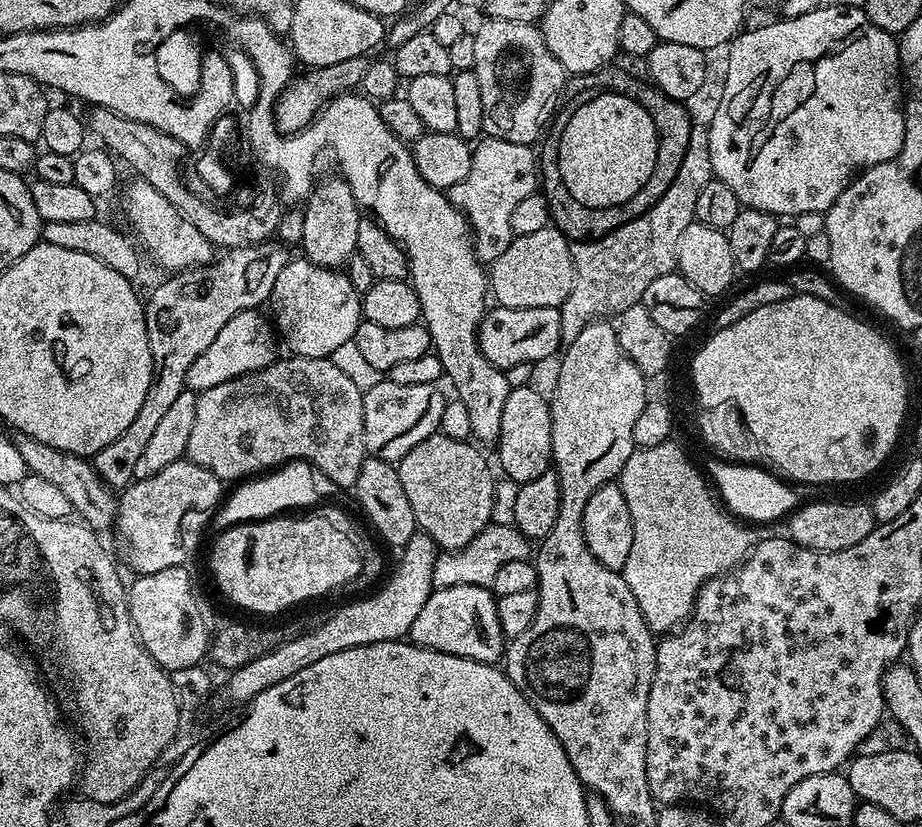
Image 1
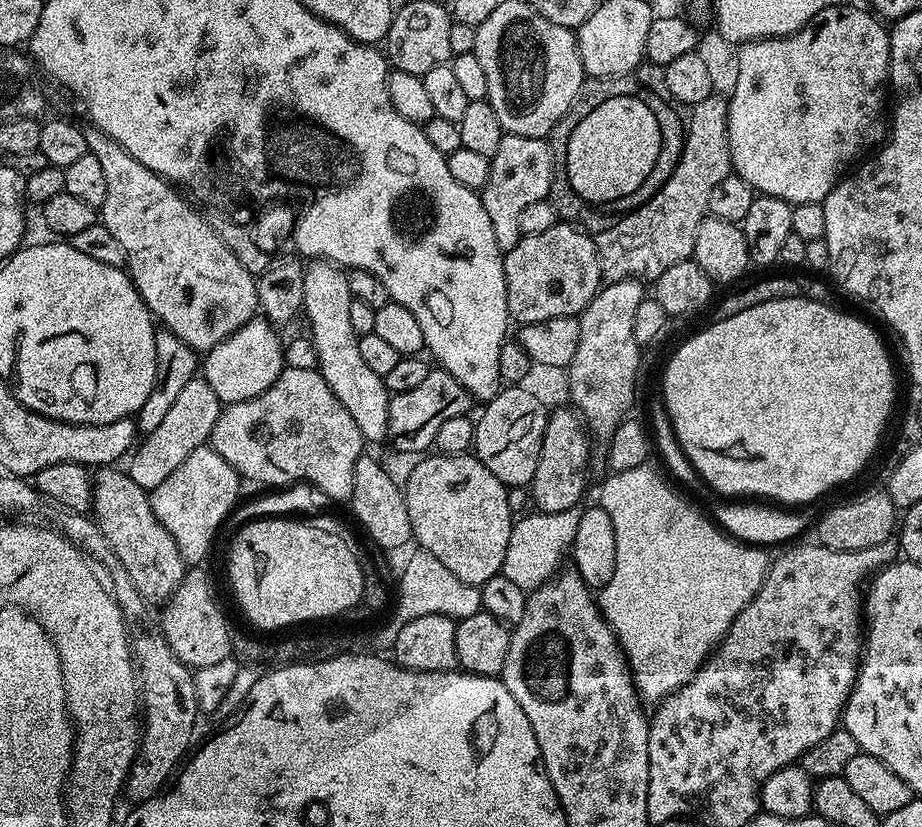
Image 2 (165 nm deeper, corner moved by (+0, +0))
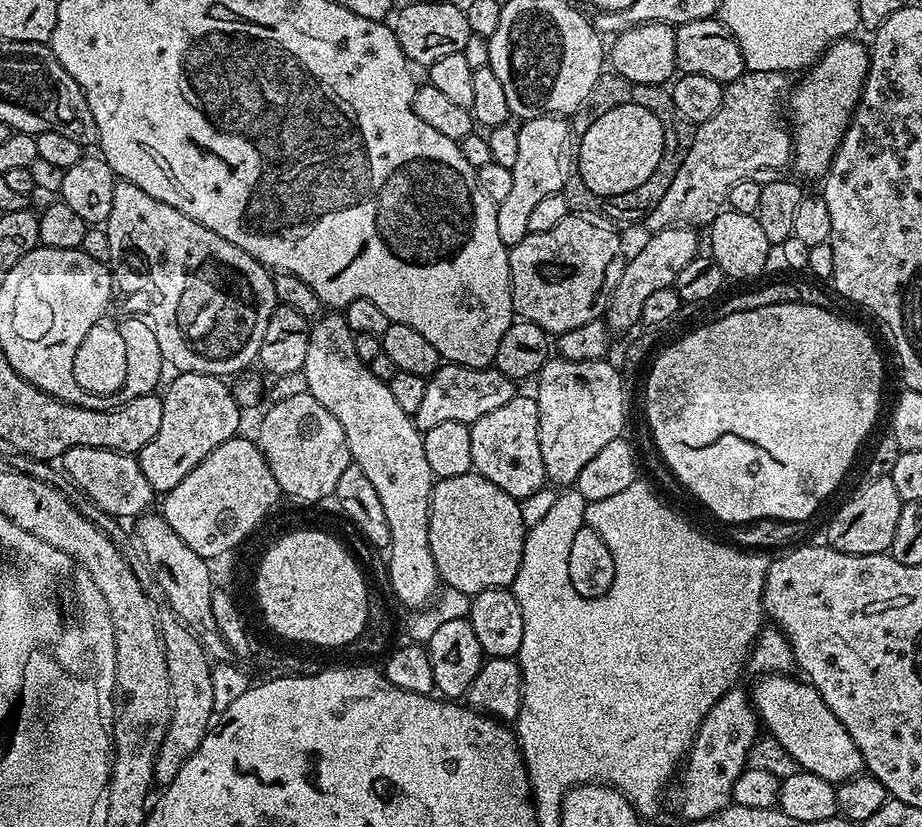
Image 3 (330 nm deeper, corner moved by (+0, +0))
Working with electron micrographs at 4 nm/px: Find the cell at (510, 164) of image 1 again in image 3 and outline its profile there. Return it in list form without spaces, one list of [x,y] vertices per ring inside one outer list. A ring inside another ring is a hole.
[[[539,116],[523,121],[518,127],[518,155],[514,157],[514,166],[511,169],[510,190],[506,193],[506,198],[502,198],[502,202],[496,205],[498,238],[502,238],[502,242],[509,249],[528,236],[530,213],[536,209],[539,200],[555,192],[563,192],[566,178],[573,175],[574,132],[572,136],[571,130],[568,129],[568,122],[563,116]]]

